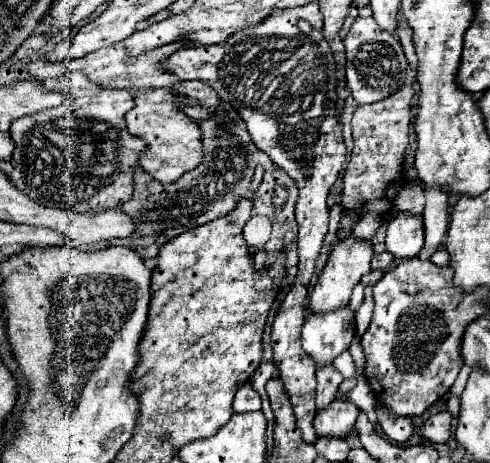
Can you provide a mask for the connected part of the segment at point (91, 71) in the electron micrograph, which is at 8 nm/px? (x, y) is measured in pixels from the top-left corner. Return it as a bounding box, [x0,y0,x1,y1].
[28,36,222,112]

